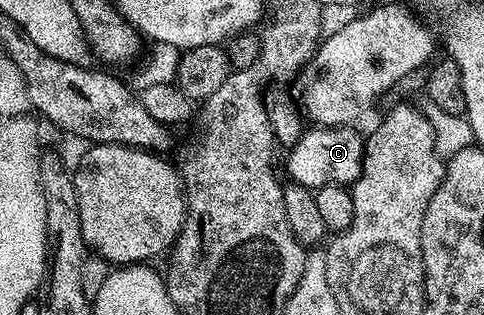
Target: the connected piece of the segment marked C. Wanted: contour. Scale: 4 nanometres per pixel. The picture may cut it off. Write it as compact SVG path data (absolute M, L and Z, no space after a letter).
M313 127L288 150L287 176L292 182L316 191L327 185L352 186L361 177L364 138L351 127Z

